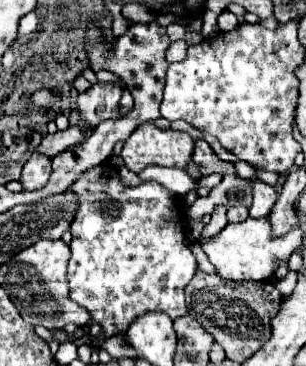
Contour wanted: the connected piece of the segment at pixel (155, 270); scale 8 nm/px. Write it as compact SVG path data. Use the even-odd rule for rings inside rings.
M108 162L90 168L70 188L80 200L80 208L70 228L70 298L84 306L90 312L92 320L104 330L104 336L100 334L90 342L92 350L100 350L100 344L106 338L126 332L132 320L144 312L166 312L174 320L178 316L184 316L188 312L188 306L184 302L184 288L194 276L196 258L188 250L187 233L182 224L185 223L182 206L176 204L174 198L170 198L168 190L158 182L144 182L134 188L124 186L118 178L118 170L112 168Z

